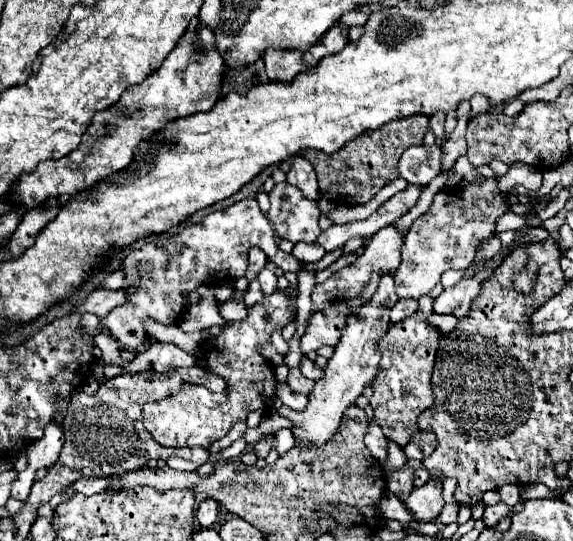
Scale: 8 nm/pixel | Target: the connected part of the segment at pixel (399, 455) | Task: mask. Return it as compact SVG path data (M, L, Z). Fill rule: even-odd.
M388 441L388 463L384 465L386 473L390 473L392 469L400 469L400 465L406 463L406 455L404 449L400 445L396 445L394 441Z

